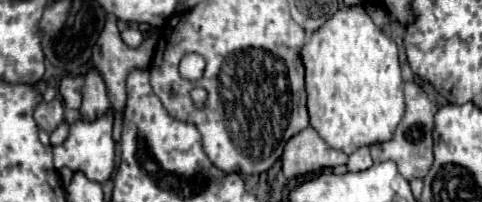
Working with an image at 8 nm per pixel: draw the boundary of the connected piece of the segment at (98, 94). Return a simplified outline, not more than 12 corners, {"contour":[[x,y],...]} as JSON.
{"contour":[[86,75],[82,119],[96,121],[108,113],[110,101],[102,77]]}

